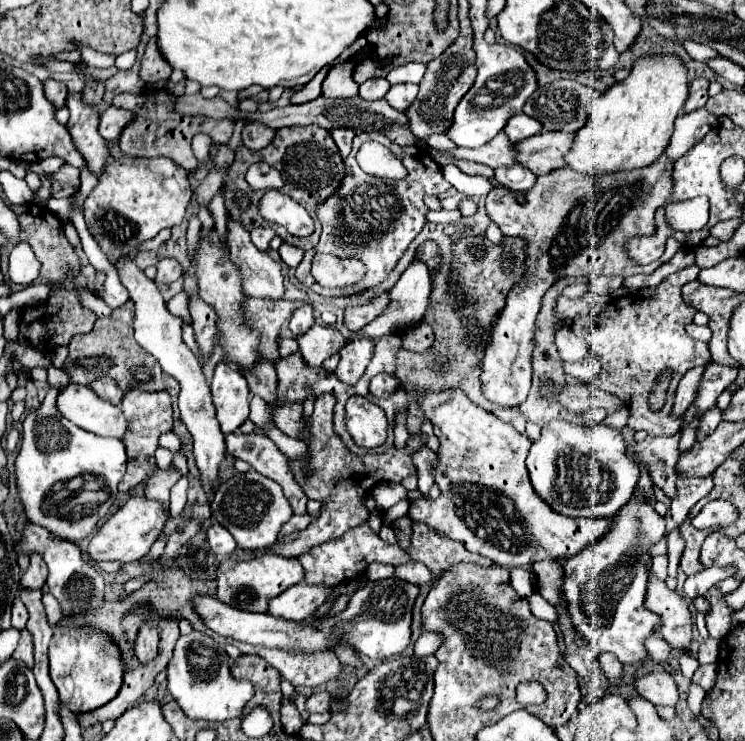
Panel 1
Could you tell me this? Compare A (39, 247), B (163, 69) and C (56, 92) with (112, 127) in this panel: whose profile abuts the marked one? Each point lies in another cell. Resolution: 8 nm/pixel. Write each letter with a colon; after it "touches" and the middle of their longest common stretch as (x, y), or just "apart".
A: apart
B: apart
C: apart

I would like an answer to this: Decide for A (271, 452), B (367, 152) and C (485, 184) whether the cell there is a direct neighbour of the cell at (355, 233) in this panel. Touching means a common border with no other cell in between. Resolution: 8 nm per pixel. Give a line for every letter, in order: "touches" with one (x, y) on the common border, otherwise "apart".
A: apart
B: touches (376, 175)
C: touches (444, 177)

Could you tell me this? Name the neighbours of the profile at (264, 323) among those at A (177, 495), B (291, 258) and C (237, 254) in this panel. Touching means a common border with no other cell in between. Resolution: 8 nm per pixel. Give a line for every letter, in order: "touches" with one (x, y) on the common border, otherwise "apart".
A: apart
B: apart
C: touches (263, 298)

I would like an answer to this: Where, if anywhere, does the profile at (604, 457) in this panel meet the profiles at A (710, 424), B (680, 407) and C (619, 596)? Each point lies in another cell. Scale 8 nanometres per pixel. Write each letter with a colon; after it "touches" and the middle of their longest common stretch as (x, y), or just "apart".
A: apart
B: apart
C: touches (623, 505)

